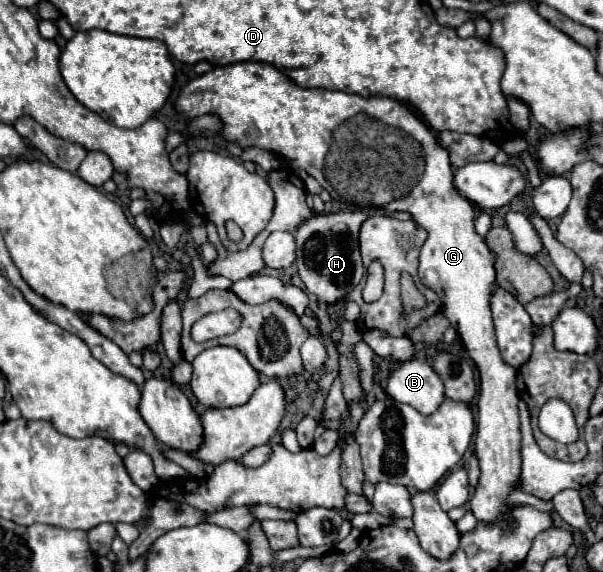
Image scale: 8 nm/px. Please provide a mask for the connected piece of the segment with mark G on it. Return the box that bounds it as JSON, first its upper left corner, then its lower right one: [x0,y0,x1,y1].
[175,62,521,524]

